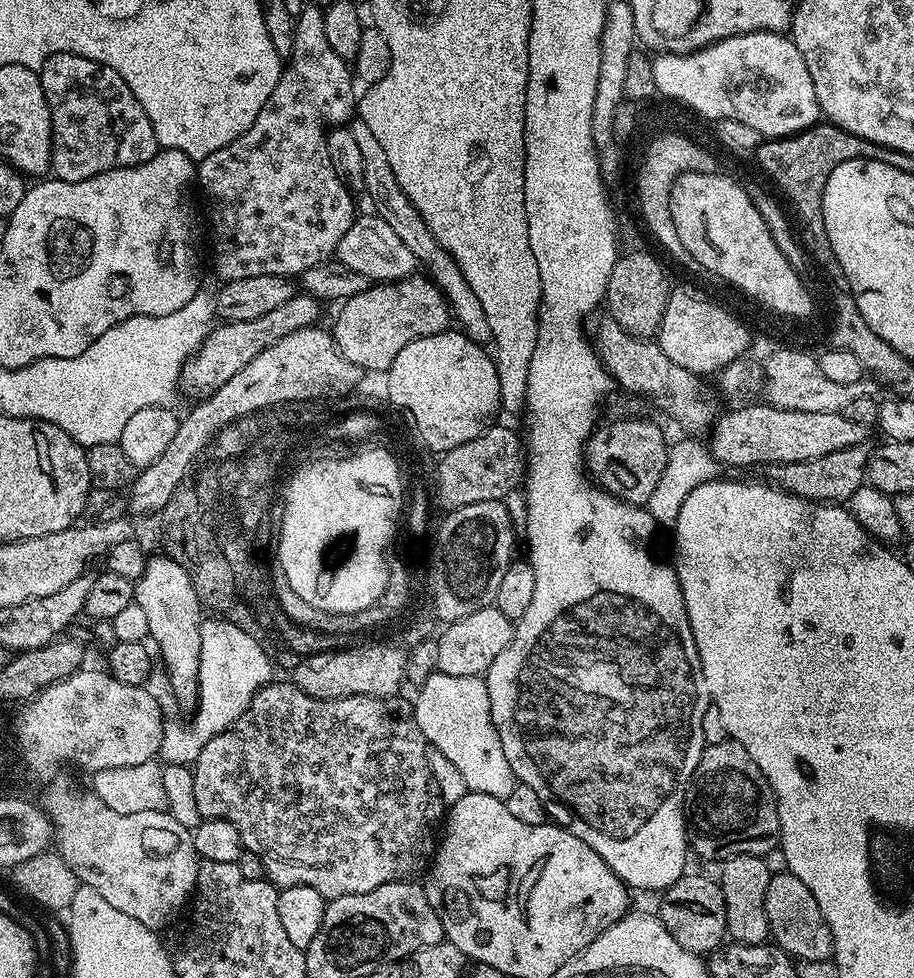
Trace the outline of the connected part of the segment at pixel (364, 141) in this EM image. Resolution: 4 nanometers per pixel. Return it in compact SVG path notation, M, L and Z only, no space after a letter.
M356 118L351 121L350 127L356 139L358 151L362 154L362 178L364 179L362 192L363 195L366 194L372 199L372 204L376 207L373 208L375 215L383 218L394 229L394 234L398 234L398 238L402 238L402 242L406 242L410 254L414 254L414 258L423 267L424 264L428 267L427 275L444 293L451 313L454 315L455 323L456 320L460 323L457 324L459 331L463 332L465 336L469 336L475 344L487 345L492 339L490 322L486 322L482 302L478 302L474 290L470 290L470 282L466 282L458 262L440 245L438 238L434 238L434 234L430 234L430 226L426 226L426 222L420 211L414 206L414 202L410 202L410 198L406 198L402 186L398 186L398 178L394 178L394 170L390 170L386 150L382 150L382 142L378 142L378 137L372 133L370 126L366 126L366 122Z

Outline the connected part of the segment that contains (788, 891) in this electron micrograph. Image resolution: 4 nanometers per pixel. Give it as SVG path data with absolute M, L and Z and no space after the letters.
M777 872L770 878L770 886L766 886L766 918L768 931L777 948L787 952L797 961L832 960L832 935L830 926L822 914L822 906L818 906L818 898L810 894L806 882L798 879L793 872Z

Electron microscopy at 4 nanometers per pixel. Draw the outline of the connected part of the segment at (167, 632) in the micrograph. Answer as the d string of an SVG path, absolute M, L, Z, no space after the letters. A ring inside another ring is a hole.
M149 555L144 573L134 584L134 602L146 610L146 622L151 643L156 643L158 660L164 663L168 688L172 696L187 710L195 709L198 694L198 662L202 650L200 622L202 607L188 572L168 555ZM160 651L160 656L159 652Z

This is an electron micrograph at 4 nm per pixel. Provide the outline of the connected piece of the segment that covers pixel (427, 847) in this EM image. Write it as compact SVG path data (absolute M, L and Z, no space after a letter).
M273 682L260 688L258 694L254 694L248 709L229 728L222 730L222 734L210 738L210 742L202 746L202 754L198 754L191 769L192 804L196 807L197 817L234 822L245 849L262 858L265 877L280 888L314 886L314 890L318 890L318 894L322 894L325 901L329 901L350 894L366 894L395 880L411 881L420 871L421 875L429 867L438 843L442 821L446 816L446 805L440 797L438 782L434 782L434 774L428 765L429 745L418 726L413 705L400 699L396 696L347 696L323 700L306 694L291 682Z

